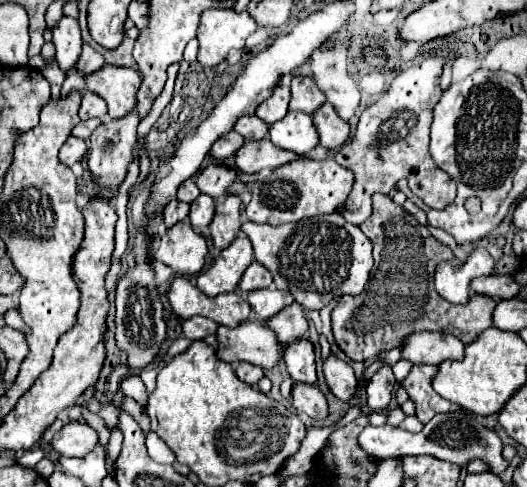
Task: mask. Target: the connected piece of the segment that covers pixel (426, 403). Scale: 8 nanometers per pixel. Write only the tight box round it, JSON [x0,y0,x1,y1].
[401,364,461,424]

